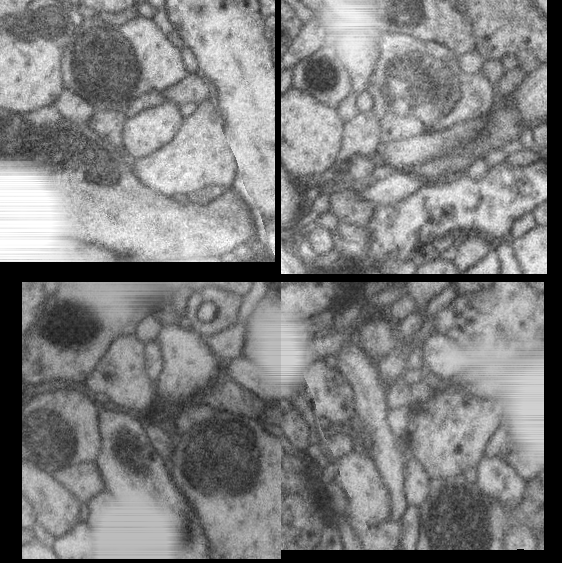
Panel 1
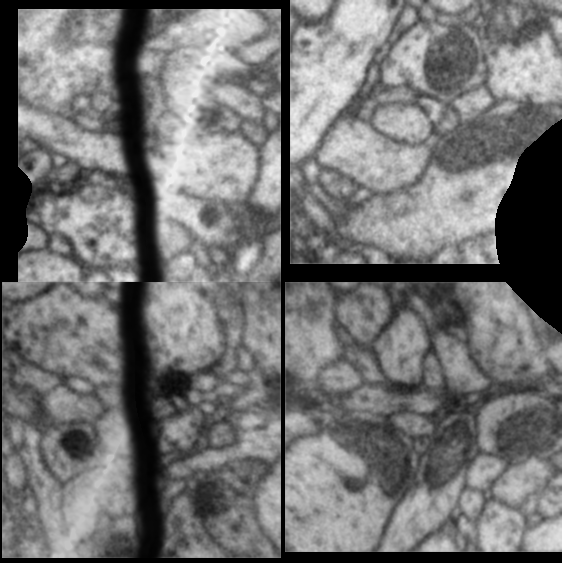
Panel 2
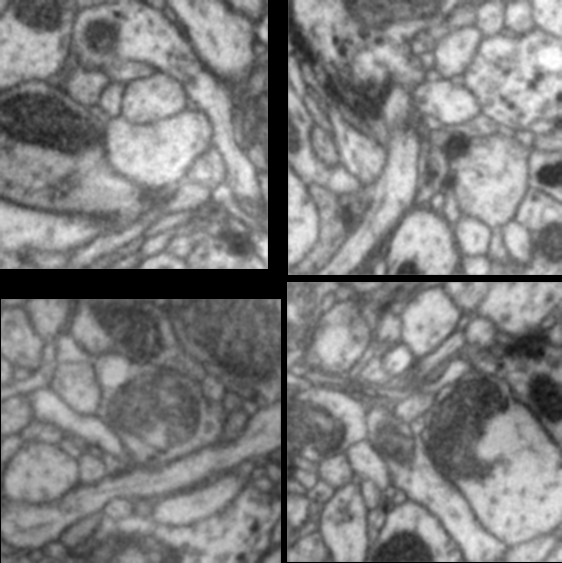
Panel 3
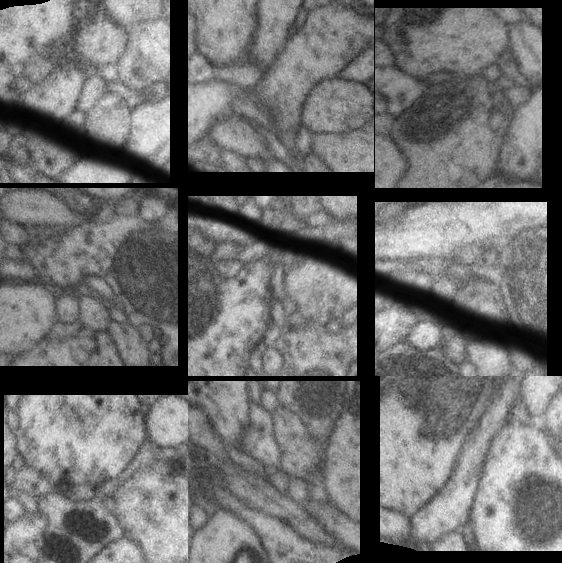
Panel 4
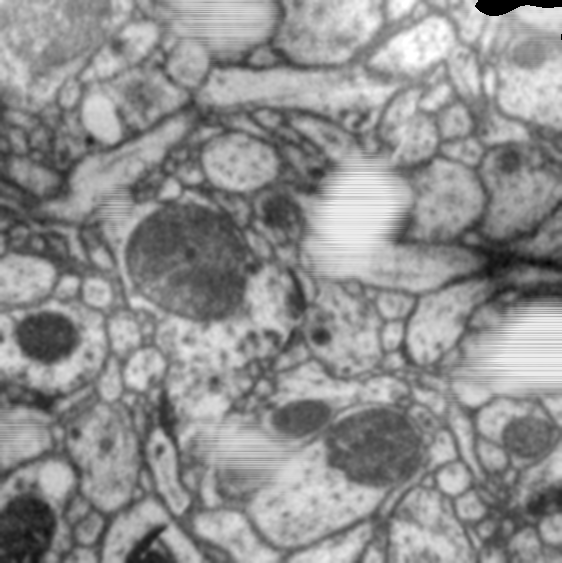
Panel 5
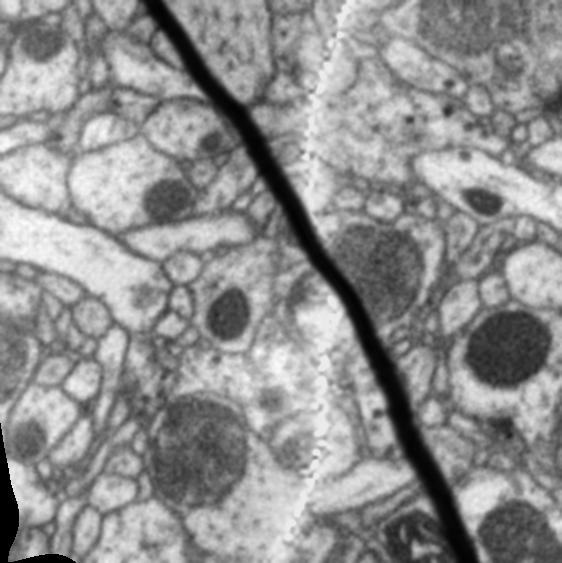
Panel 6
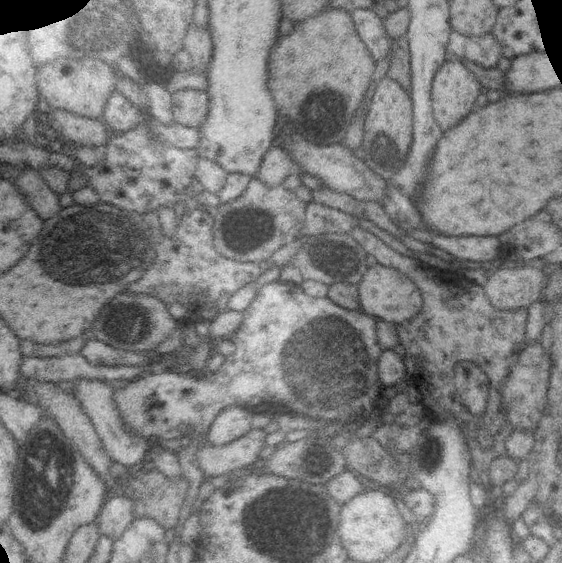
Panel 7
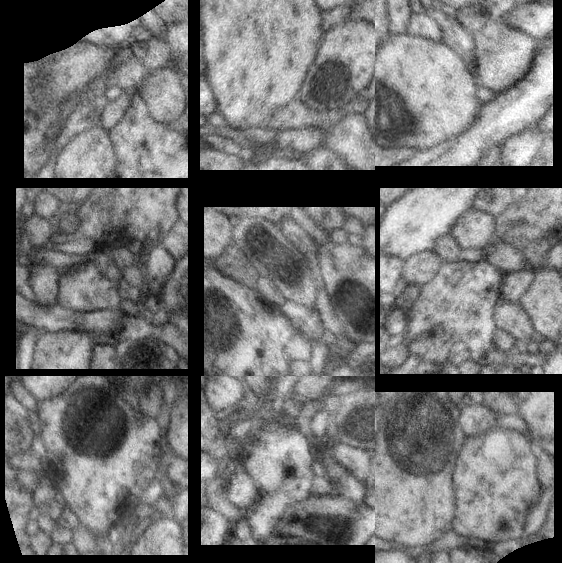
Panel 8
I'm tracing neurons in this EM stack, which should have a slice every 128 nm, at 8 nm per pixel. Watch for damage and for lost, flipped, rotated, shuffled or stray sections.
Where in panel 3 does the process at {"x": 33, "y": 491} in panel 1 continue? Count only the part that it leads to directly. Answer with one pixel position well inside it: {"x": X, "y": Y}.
{"x": 336, "y": 471}

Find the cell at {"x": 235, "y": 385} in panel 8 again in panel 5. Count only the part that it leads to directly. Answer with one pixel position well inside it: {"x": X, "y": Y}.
{"x": 145, "y": 367}

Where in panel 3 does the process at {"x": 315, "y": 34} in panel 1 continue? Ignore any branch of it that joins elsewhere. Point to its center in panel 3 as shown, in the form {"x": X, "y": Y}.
{"x": 14, "y": 415}

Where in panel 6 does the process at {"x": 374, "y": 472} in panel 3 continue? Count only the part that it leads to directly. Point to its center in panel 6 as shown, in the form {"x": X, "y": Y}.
{"x": 109, "y": 493}

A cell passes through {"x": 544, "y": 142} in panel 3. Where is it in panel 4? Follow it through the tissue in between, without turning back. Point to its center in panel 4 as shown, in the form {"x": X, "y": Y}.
{"x": 15, "y": 535}

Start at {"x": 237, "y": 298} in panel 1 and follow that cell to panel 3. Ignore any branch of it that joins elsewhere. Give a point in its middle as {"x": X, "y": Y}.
{"x": 470, "y": 288}

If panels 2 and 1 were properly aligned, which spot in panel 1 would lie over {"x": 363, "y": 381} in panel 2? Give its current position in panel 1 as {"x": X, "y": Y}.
{"x": 217, "y": 371}

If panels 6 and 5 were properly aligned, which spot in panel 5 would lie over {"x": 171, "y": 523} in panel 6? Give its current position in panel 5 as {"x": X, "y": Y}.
{"x": 395, "y": 500}

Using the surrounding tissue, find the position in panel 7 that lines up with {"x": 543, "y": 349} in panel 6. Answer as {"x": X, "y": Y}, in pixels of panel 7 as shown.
{"x": 299, "y": 559}

